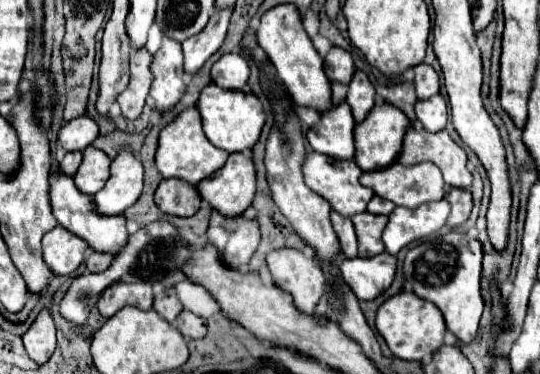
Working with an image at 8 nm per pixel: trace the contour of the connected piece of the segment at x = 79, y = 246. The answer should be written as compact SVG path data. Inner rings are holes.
M55 226L43 236L43 260L53 274L71 274L83 262L87 242L63 226Z

